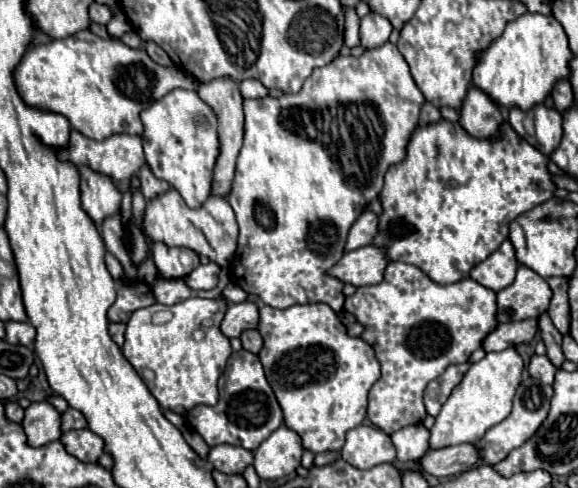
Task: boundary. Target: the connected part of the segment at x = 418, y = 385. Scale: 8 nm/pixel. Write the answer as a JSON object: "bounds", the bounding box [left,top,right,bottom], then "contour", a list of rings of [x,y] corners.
{"bounds":[345,262,499,434],"contour":[[[389,262],[383,282],[357,288],[357,292],[345,300],[345,310],[351,312],[365,326],[361,338],[373,346],[381,364],[381,378],[373,384],[369,392],[367,418],[385,434],[393,434],[403,426],[423,422],[423,418],[427,416],[423,406],[425,386],[431,380],[439,378],[447,366],[467,362],[469,356],[483,346],[483,340],[499,324],[497,294],[493,290],[481,286],[471,278],[463,278],[453,284],[437,284],[427,278],[427,274],[421,272],[417,266],[407,262]]]}

